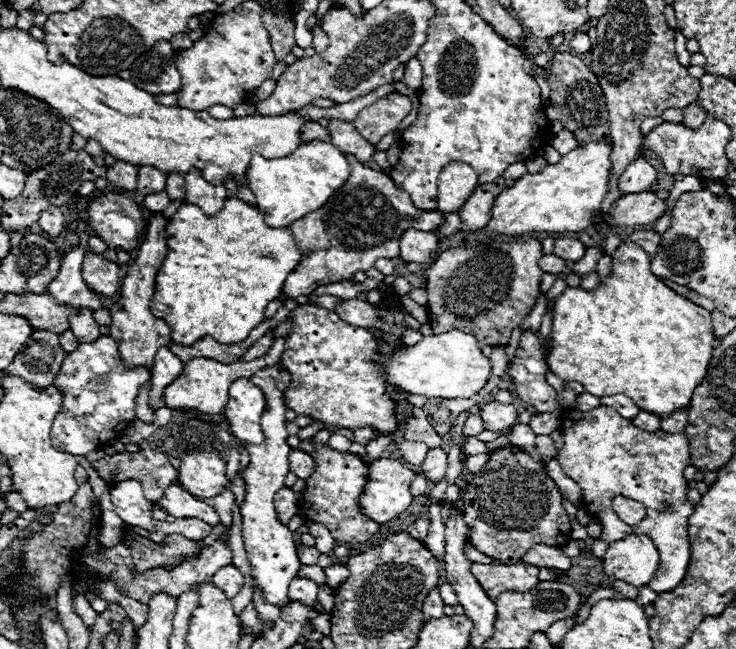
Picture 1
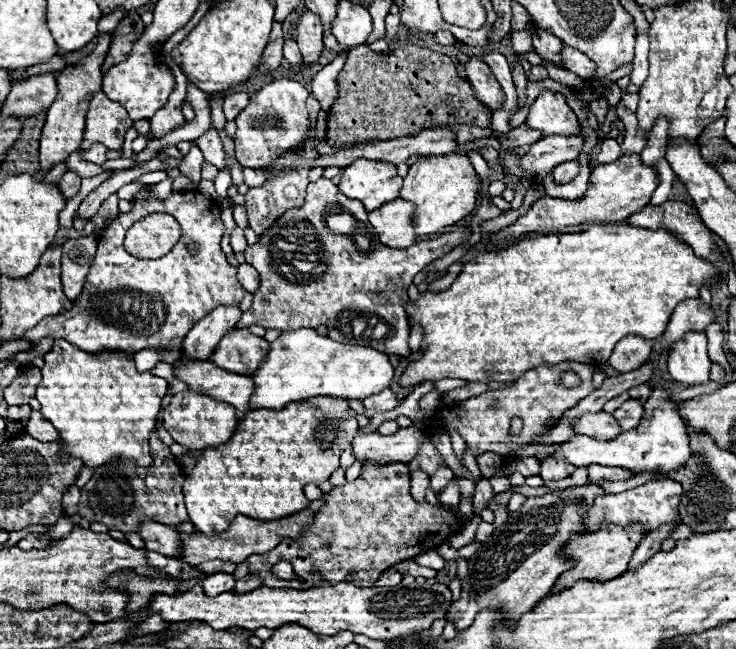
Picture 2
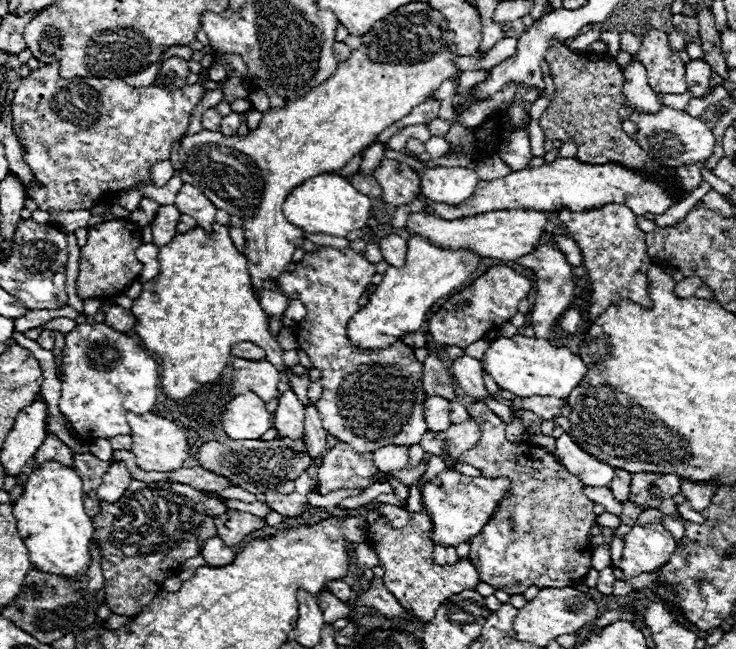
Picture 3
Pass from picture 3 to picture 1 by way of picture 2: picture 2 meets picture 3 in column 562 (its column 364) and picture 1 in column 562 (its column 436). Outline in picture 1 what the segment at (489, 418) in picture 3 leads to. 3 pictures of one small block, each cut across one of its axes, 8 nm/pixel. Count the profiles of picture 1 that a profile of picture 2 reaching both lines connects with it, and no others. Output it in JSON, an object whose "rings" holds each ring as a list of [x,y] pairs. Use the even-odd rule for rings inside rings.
{"rings":[[[510,448],[492,452],[482,470],[470,480],[464,522],[470,528],[470,544],[502,564],[518,564],[534,544],[562,546],[572,532],[556,482],[530,454],[512,452]]]}

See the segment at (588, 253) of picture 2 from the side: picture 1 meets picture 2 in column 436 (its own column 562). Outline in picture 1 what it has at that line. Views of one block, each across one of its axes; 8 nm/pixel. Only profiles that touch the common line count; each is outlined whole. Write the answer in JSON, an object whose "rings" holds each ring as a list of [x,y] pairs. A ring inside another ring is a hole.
{"rings":[[[622,242],[618,246],[612,256],[612,272],[608,278],[602,278],[598,288],[584,290],[568,286],[554,300],[550,338],[552,344],[546,360],[552,374],[564,382],[580,382],[586,392],[598,398],[626,394],[628,398],[634,398],[642,410],[658,414],[660,418],[690,404],[692,392],[702,382],[716,344],[710,312],[678,296],[654,276],[650,272],[650,256],[634,242]]]}

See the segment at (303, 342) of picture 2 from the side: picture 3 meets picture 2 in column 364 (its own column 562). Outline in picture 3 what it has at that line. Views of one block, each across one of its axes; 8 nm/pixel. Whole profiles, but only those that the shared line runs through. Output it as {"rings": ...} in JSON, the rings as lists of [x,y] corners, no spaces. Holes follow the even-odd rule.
{"rings":[[[496,338],[490,342],[482,358],[482,370],[494,378],[494,382],[520,398],[530,396],[554,396],[568,398],[568,394],[580,384],[586,376],[586,364],[580,356],[572,354],[568,348],[556,348],[548,340],[540,338]]]}

